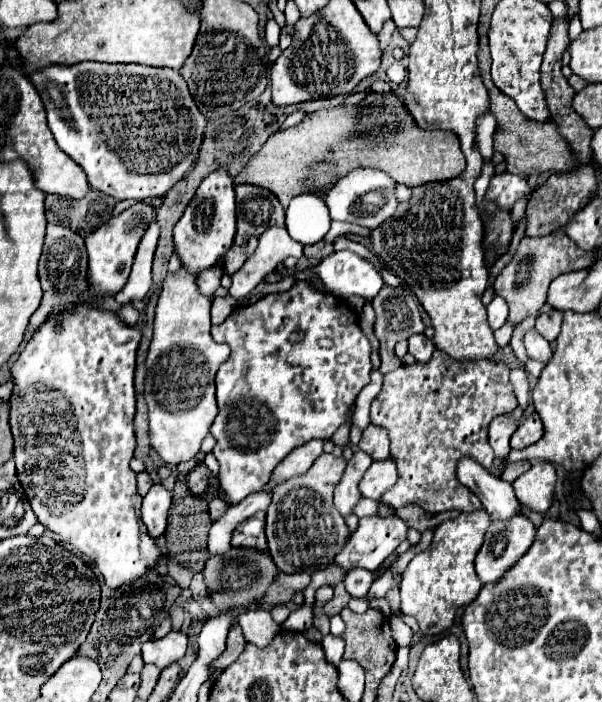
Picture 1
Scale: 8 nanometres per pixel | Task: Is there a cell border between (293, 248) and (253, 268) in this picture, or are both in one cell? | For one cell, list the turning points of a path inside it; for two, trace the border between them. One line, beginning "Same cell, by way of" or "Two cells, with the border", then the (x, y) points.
Same cell, by way of (274, 260)

